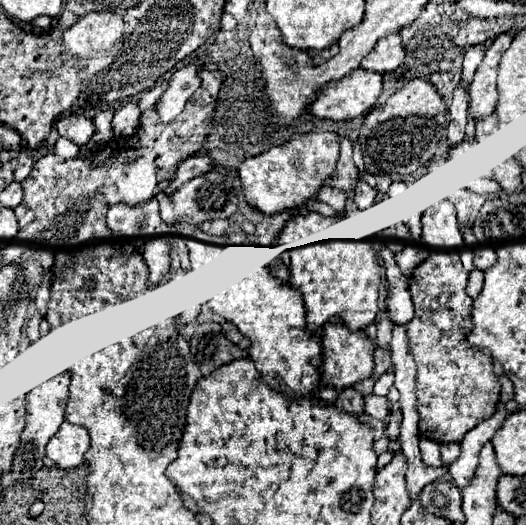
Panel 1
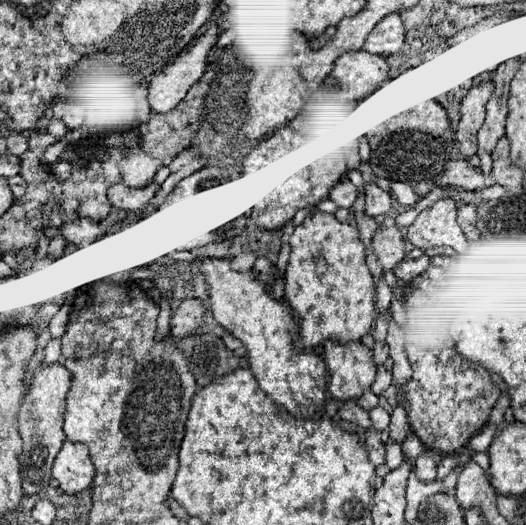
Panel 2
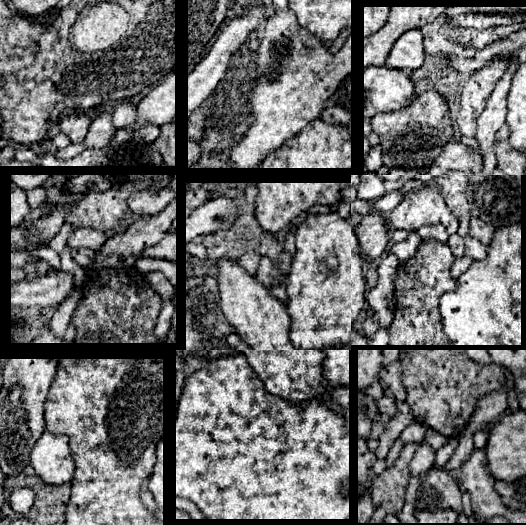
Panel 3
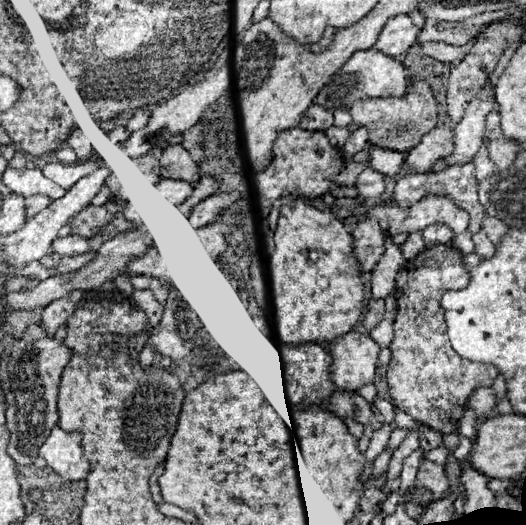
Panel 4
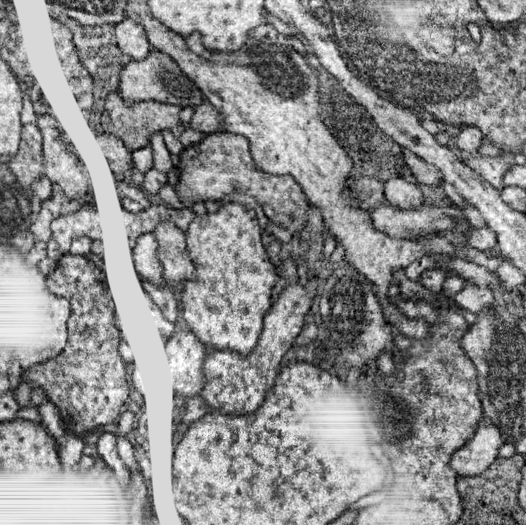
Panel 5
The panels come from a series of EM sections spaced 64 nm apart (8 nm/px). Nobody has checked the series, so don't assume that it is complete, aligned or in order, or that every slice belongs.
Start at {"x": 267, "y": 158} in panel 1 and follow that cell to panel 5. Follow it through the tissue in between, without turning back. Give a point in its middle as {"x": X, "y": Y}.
{"x": 219, "y": 165}

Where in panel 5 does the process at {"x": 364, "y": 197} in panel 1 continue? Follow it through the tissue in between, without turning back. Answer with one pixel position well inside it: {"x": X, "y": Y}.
{"x": 152, "y": 180}

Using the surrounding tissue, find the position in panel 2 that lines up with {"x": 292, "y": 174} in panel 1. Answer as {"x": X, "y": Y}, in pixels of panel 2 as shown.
{"x": 300, "y": 179}

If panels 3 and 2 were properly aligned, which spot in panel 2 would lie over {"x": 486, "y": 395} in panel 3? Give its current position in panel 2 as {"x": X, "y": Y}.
{"x": 483, "y": 408}

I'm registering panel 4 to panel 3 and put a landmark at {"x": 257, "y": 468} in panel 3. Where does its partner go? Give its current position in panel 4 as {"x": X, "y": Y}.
{"x": 264, "y": 480}

